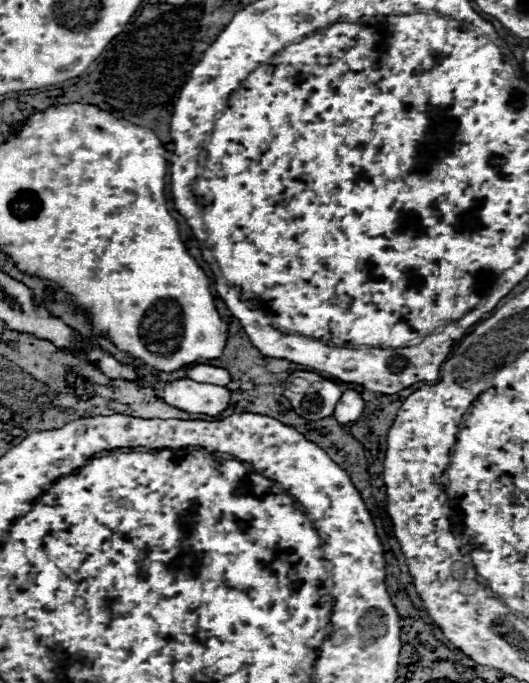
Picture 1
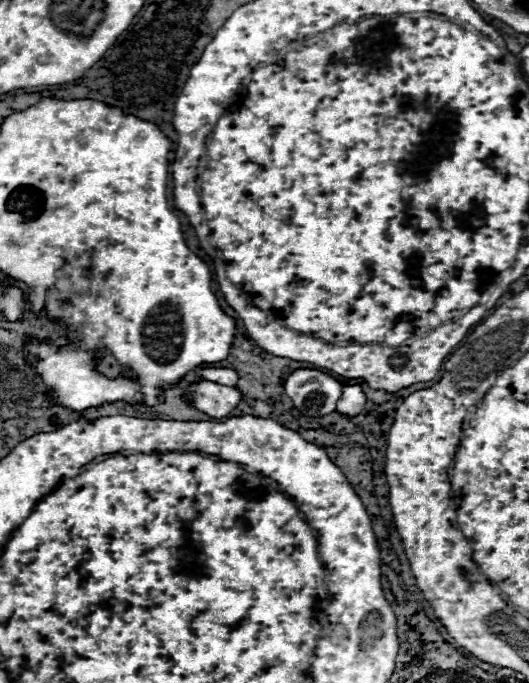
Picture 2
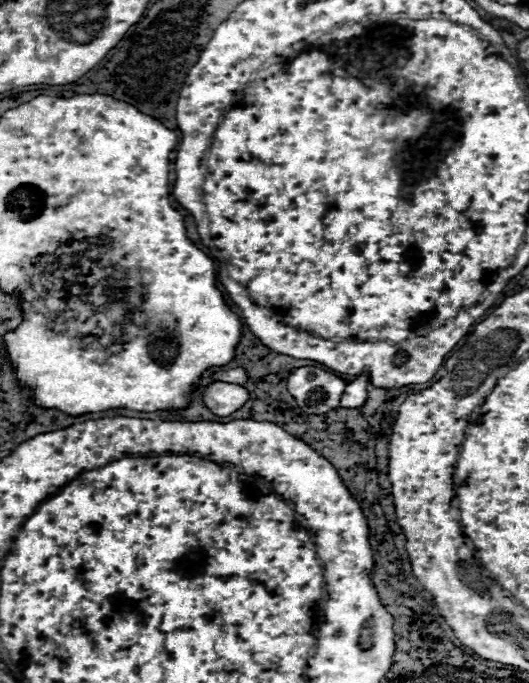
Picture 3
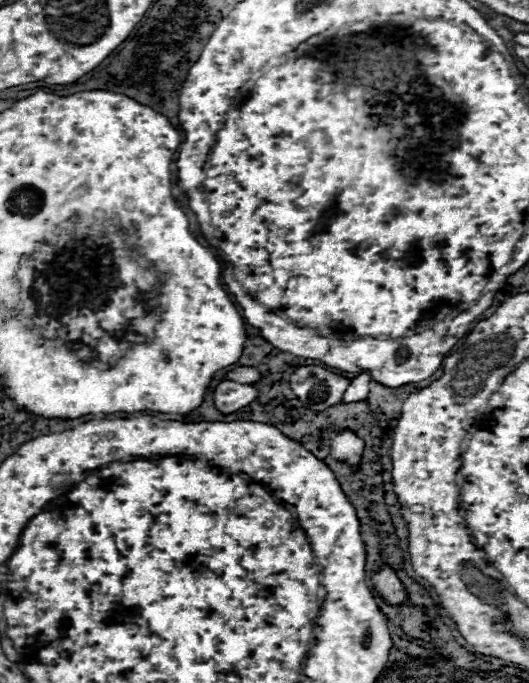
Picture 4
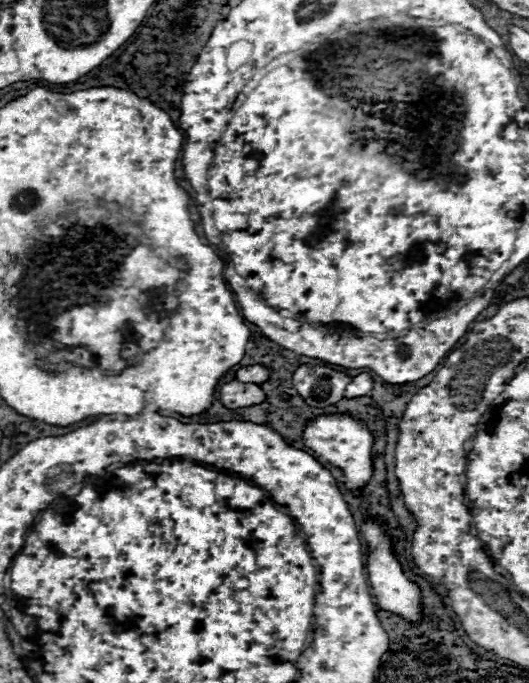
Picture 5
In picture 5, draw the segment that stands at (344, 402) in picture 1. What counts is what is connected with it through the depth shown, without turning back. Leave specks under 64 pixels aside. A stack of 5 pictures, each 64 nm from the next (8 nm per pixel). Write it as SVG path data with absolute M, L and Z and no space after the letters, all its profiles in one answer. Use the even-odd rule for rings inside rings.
M358 374L352 378L352 382L348 384L348 390L344 392L344 398L358 398L358 396L366 396L372 390L372 376L368 374Z

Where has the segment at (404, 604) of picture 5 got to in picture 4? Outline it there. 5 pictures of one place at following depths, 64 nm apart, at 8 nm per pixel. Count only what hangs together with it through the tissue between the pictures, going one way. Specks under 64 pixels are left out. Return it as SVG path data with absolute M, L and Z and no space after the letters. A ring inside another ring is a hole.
M382 566L380 572L376 572L372 576L372 582L376 586L376 590L390 602L390 604L398 604L406 598L404 590L402 590L402 584L400 580L396 578L396 572L390 568L390 566Z

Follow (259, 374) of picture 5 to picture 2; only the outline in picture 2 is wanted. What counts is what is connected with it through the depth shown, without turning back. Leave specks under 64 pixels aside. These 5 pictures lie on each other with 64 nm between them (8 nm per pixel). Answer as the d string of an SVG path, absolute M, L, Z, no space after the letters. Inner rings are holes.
M200 368L198 376L202 380L210 380L216 384L226 384L226 386L234 386L238 380L238 374L232 368Z

